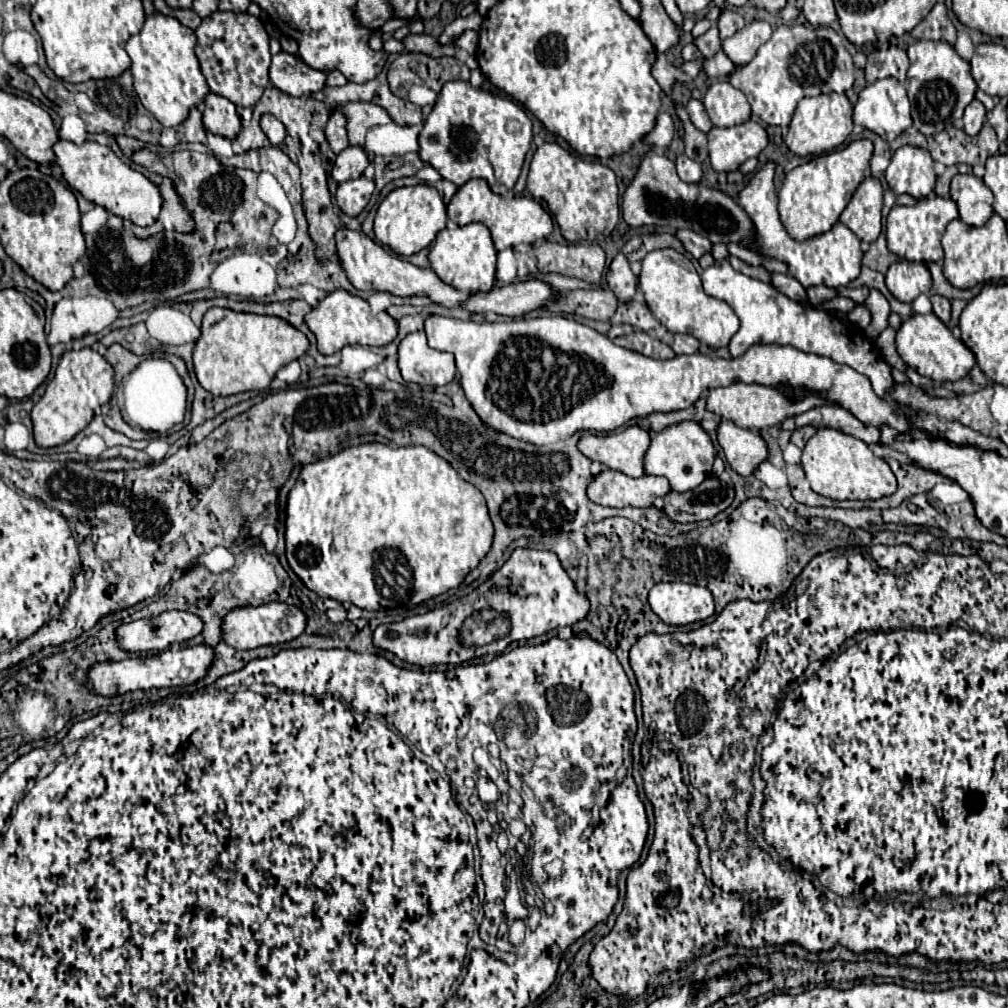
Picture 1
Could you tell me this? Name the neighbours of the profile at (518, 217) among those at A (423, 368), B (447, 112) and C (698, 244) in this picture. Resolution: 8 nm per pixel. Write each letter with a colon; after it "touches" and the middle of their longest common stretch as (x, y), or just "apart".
A: apart
B: touches (486, 183)
C: apart

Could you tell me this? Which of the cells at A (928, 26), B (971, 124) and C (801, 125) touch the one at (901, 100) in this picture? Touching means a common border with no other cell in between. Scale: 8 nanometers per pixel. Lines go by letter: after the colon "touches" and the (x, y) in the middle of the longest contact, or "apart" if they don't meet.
A: apart
B: apart
C: touches (852, 114)

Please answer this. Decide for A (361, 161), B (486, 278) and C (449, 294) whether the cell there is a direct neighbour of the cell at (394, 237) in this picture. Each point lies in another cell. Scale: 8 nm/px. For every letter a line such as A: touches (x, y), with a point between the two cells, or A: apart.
A: apart
B: touches (436, 236)
C: touches (388, 249)

